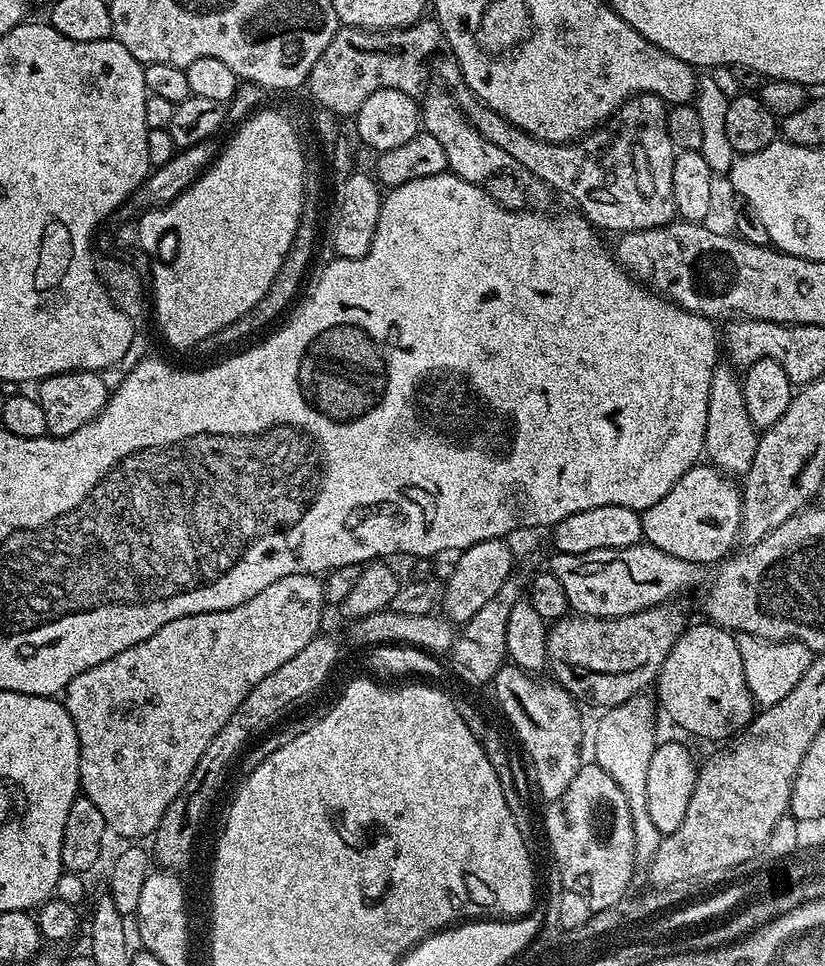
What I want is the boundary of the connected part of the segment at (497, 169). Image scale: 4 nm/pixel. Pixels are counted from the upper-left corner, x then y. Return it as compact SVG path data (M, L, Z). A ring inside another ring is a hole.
M428 90L423 93L422 128L423 131L434 134L434 138L438 138L438 143L442 145L442 150L446 150L448 171L466 182L479 185L483 185L485 180L495 176L519 173L520 164L514 162L514 158L510 158L510 154L506 154L506 150L494 146L494 142L482 138L482 134L478 134L478 130L474 130L474 126L464 116L464 111L457 106L451 92L439 91Z

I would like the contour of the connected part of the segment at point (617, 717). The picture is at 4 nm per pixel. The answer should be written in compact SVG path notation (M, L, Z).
M641 694L630 698L624 704L619 704L617 708L607 709L601 715L604 717L596 724L594 763L602 770L606 770L606 774L610 774L610 778L614 778L618 786L622 786L622 794L626 794L634 822L636 866L640 870L647 870L650 862L654 862L654 854L658 854L658 846L662 839L662 834L658 826L654 826L650 810L646 807L646 766L650 766L650 758L658 743L656 712L658 716L658 708L653 697Z

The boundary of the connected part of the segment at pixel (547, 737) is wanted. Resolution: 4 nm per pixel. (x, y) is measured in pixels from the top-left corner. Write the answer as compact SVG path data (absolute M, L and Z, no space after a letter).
M508 662L498 670L494 681L496 700L504 711L506 719L512 723L522 747L528 751L532 764L536 767L536 788L544 802L562 798L566 786L574 782L582 763L580 743L584 740L584 724L580 721L577 701L565 688L551 679L540 680L539 675L523 672L515 664Z

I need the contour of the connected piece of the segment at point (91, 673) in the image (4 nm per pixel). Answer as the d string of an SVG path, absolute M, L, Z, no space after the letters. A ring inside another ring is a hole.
M311 572L290 574L278 582L273 582L271 586L266 586L266 590L262 590L262 594L254 594L254 598L250 598L230 610L203 612L174 618L174 622L166 622L166 626L162 626L160 632L150 634L148 641L138 642L138 646L130 646L130 650L122 650L122 654L114 654L114 658L106 658L106 662L98 662L98 666L90 666L86 670L82 670L82 674L78 674L78 678L74 678L68 683L68 687L62 693L62 703L74 722L74 730L78 730L80 786L83 795L87 796L90 802L94 802L94 806L98 806L109 833L117 832L118 835L125 836L128 839L125 841L128 842L135 841L132 840L135 836L148 838L155 833L158 822L162 822L162 814L166 810L166 806L170 806L170 802L174 802L174 798L178 798L178 790L182 790L182 786L186 786L186 782L190 782L190 774L194 774L194 766L198 766L198 758L202 758L202 754L206 754L206 746L210 746L214 734L218 734L218 730L222 730L222 726L226 726L230 714L234 714L234 710L238 710L238 706L244 701L246 694L250 694L250 690L254 690L254 686L258 682L262 682L262 678L266 678L266 674L274 674L274 670L278 670L278 666L282 666L282 662L290 662L290 658L294 658L294 654L298 654L298 650L302 650L302 646L306 646L306 642L310 642L318 635L321 631L320 619L324 616L324 608L326 609L326 601L323 579ZM148 647L153 648L152 656L147 652Z

